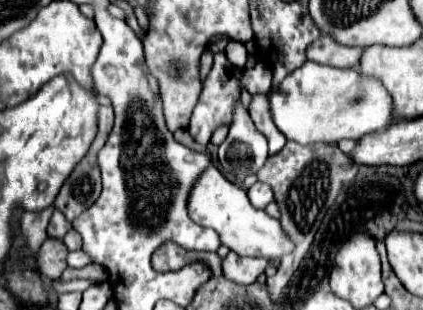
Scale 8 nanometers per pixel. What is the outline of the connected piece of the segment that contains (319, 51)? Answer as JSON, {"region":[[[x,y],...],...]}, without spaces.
{"region":[[[320,35],[314,43],[310,43],[310,47],[306,49],[306,57],[314,63],[322,63],[322,65],[330,65],[330,67],[356,67],[360,61],[362,49],[358,47],[344,47],[334,43],[334,39],[330,39],[328,35]]]}

